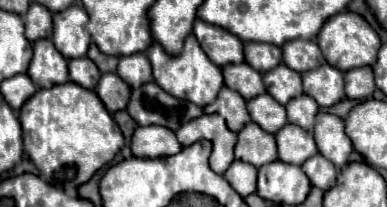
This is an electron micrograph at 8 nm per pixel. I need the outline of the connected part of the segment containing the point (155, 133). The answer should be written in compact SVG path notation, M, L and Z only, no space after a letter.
M138 126L132 136L132 154L136 158L162 158L174 156L182 146L176 140L176 134L160 126Z

